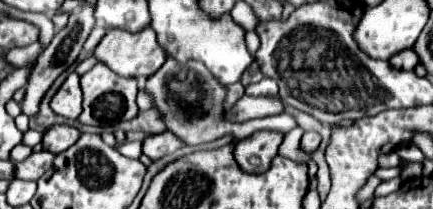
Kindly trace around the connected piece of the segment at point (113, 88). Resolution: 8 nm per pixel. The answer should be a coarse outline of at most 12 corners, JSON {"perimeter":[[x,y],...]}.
{"perimeter":[[97,62],[81,76],[81,124],[137,116],[137,78]]}

